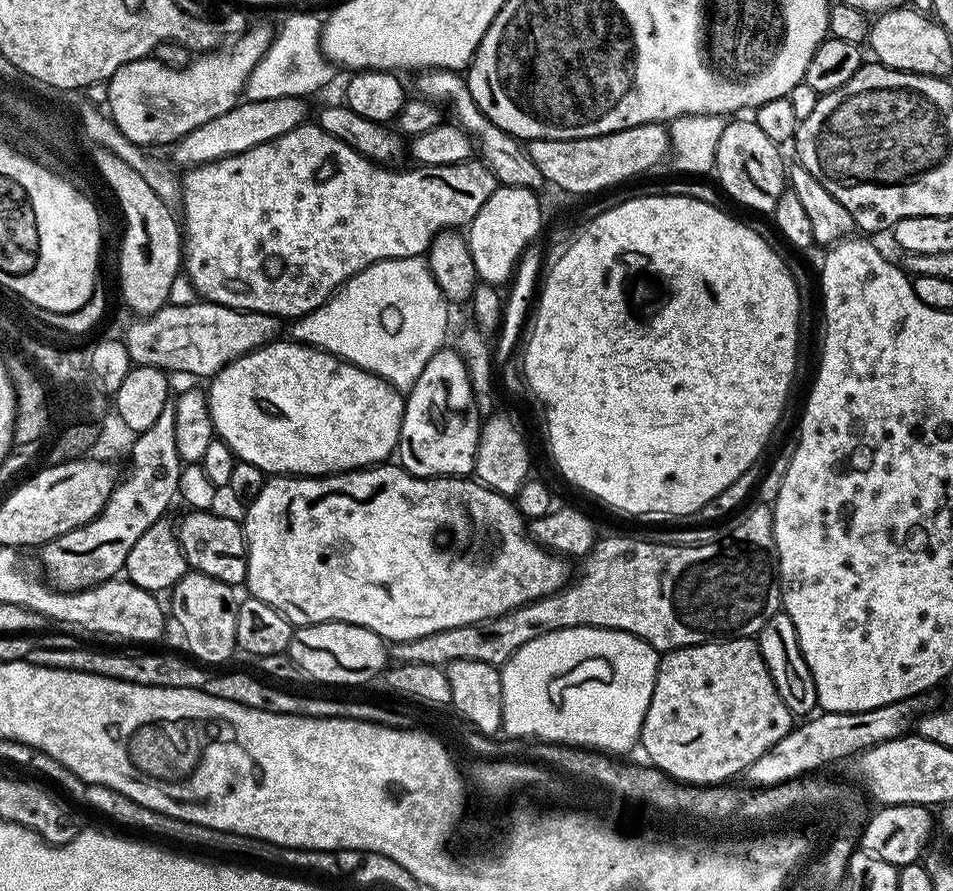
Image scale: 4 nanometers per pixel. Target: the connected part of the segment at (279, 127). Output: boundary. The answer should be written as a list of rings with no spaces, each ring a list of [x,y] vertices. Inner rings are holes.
[[[303,96],[265,100],[245,99],[235,104],[226,114],[218,114],[218,118],[210,118],[210,122],[202,122],[202,126],[190,130],[190,134],[186,134],[171,145],[173,160],[171,163],[181,164],[181,169],[184,170],[197,168],[199,164],[209,164],[227,156],[242,154],[254,146],[262,146],[262,142],[282,138],[282,134],[290,134],[290,130],[294,130],[309,119],[308,104],[309,101]]]

